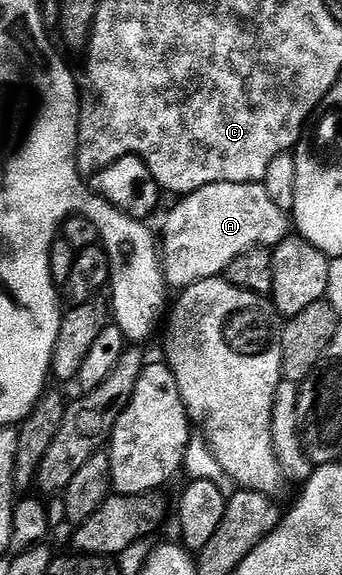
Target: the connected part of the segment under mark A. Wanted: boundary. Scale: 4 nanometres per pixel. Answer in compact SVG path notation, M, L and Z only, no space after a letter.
M263 182L206 185L176 201L172 212L168 215L168 220L164 223L162 266L166 282L169 288L183 289L198 281L223 276L227 272L230 261L234 261L234 257L242 257L242 253L252 251L255 247L265 249L277 247L282 240L288 238L289 234L289 216L282 209L278 209L274 201L270 201L270 193L266 193Z

